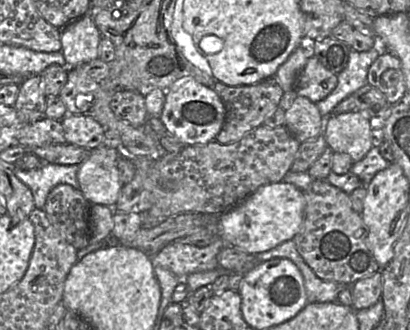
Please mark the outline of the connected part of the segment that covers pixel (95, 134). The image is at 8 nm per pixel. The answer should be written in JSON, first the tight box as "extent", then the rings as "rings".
{"extent":[61,114,104,149],"rings":[[[67,114],[61,120],[66,143],[86,149],[103,144],[104,128],[90,115]]]}

